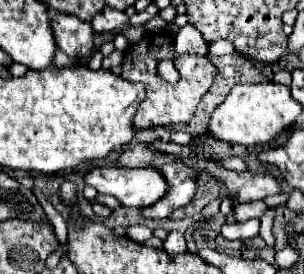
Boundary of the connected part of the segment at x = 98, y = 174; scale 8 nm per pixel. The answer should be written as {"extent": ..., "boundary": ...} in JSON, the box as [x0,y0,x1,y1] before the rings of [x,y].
{"extent":[83,168,167,208],"boundary":[[[93,168],[83,180],[99,194],[111,194],[123,206],[133,208],[151,206],[167,192],[167,182],[155,168]]]}

